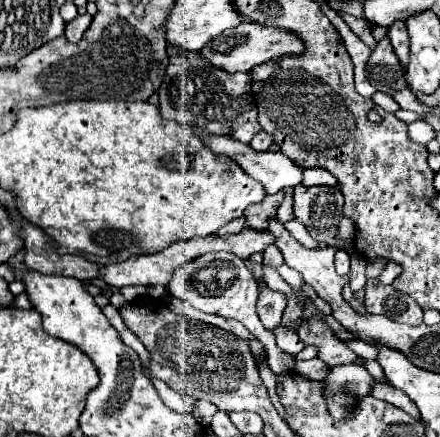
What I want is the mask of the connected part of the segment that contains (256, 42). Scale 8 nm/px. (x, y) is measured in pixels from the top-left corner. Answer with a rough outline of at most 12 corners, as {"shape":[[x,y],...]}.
{"shape":[[241,23],[201,55],[227,73],[303,53],[293,33]]}

